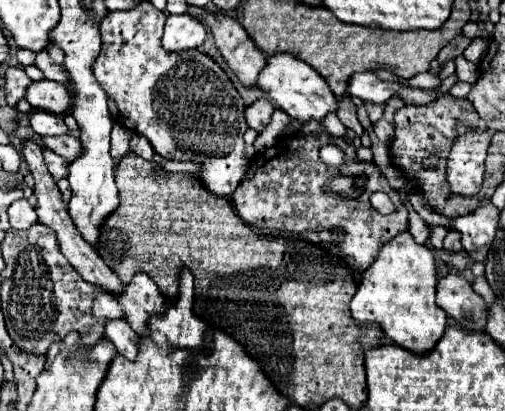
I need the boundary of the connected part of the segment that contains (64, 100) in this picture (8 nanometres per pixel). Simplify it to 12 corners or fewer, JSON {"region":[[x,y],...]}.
{"region":[[54,80],[32,82],[26,100],[36,110],[64,114],[68,88]]}

